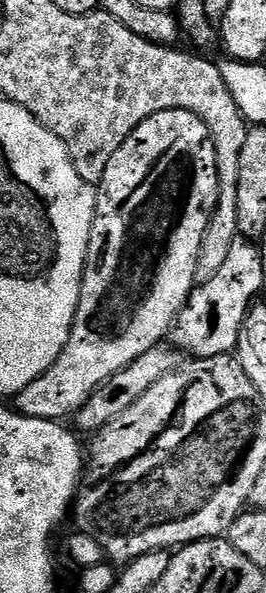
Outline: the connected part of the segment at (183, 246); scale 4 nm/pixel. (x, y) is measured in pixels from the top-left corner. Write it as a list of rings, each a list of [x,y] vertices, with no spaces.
[[[179,109],[160,111],[156,115],[144,119],[144,123],[140,123],[140,127],[136,127],[136,131],[132,131],[132,135],[128,135],[128,139],[124,139],[120,151],[116,151],[116,155],[112,155],[112,159],[108,159],[108,167],[104,170],[104,179],[96,187],[96,192],[98,202],[94,212],[92,235],[88,243],[86,266],[82,272],[80,303],[70,332],[68,346],[68,358],[70,357],[70,361],[59,359],[52,367],[48,367],[48,371],[44,371],[44,375],[40,375],[40,379],[28,383],[28,387],[24,387],[24,391],[20,391],[16,395],[16,402],[18,401],[18,405],[16,404],[17,412],[32,419],[61,422],[63,419],[73,418],[74,414],[80,411],[80,407],[84,407],[84,403],[88,403],[88,399],[92,394],[101,385],[108,383],[108,379],[112,379],[112,375],[124,371],[124,367],[128,367],[128,363],[132,363],[132,359],[140,359],[140,355],[144,355],[144,351],[163,344],[167,340],[168,334],[173,330],[174,323],[178,320],[178,312],[186,306],[186,300],[190,297],[190,292],[195,287],[196,263],[200,259],[200,249],[204,243],[204,235],[208,231],[208,223],[216,211],[216,203],[220,195],[220,175],[218,174],[216,147],[212,143],[210,132],[204,123],[204,119],[192,115],[192,111],[180,111]]]

